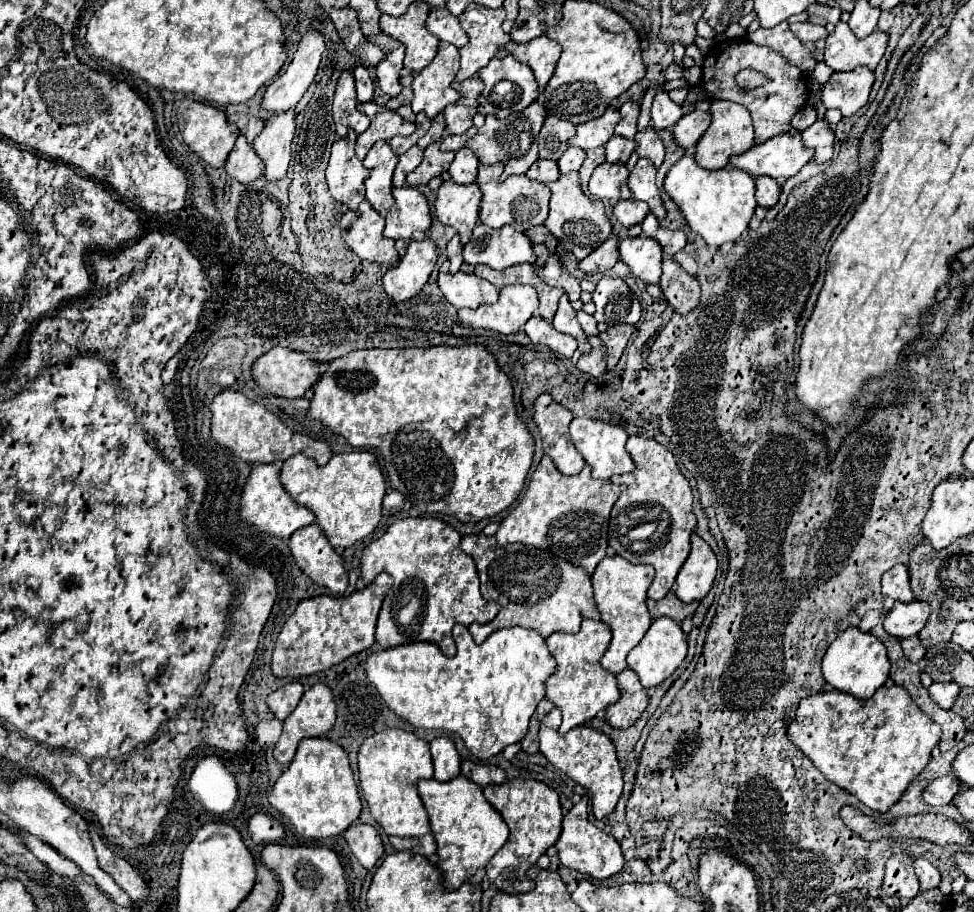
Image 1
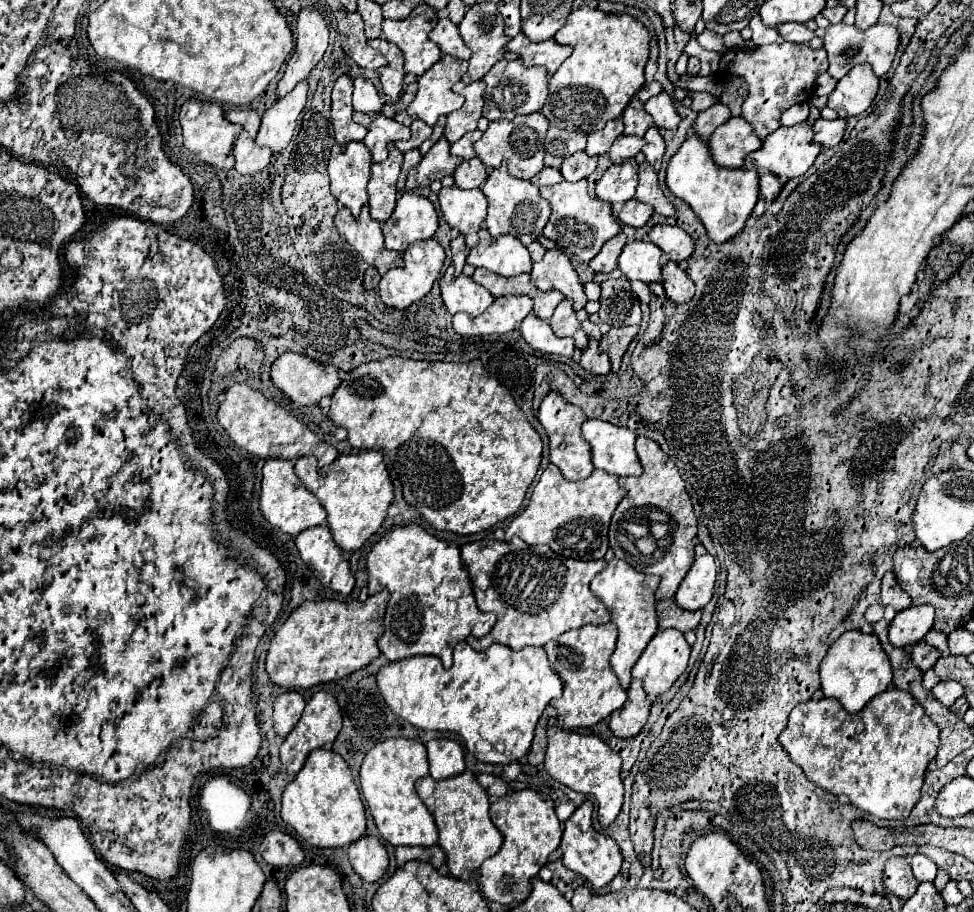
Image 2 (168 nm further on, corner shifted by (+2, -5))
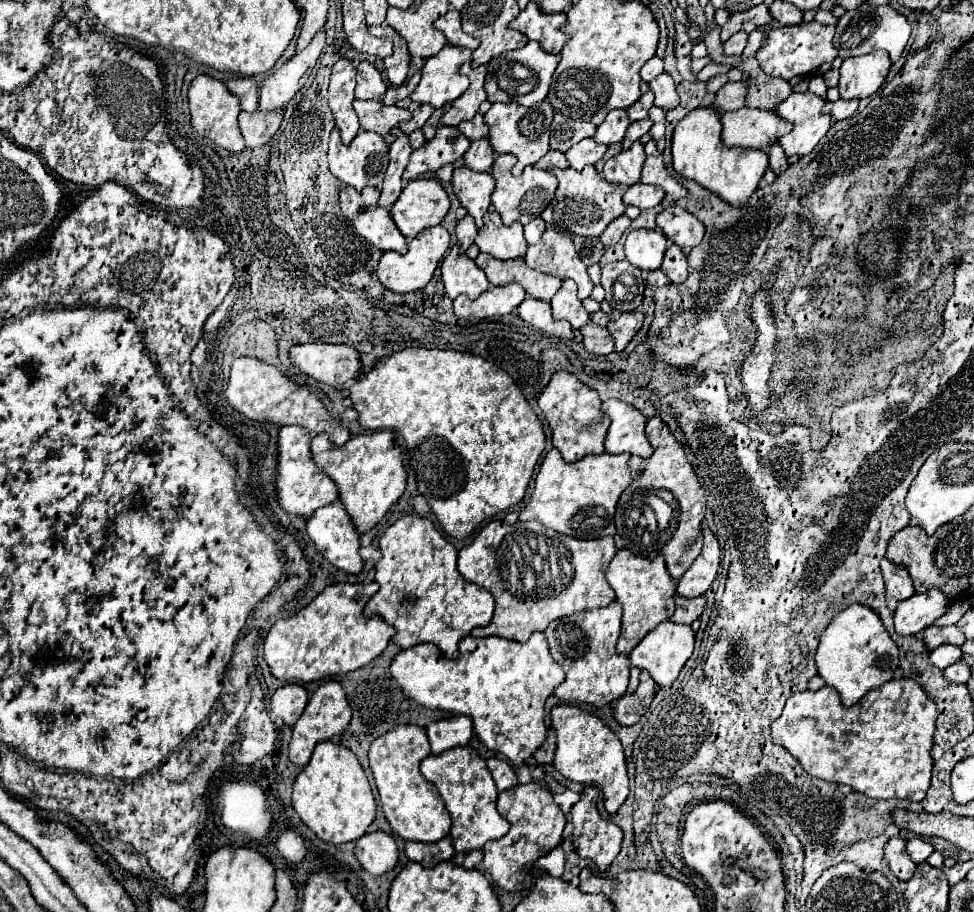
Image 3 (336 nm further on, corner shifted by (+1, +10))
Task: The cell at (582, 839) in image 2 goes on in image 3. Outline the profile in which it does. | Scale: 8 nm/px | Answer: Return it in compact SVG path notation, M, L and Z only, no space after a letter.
M584 787L580 793L580 801L572 807L572 843L580 857L592 859L600 871L606 871L614 857L620 853L622 829L612 821L600 817L596 809L598 789Z

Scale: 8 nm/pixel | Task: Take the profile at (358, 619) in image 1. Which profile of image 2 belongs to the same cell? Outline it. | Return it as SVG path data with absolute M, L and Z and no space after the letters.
M383 590L365 602L351 600L319 600L303 602L287 622L277 630L267 650L267 674L281 688L307 690L349 676L369 666L381 652L377 646L383 634L383 616L389 592Z

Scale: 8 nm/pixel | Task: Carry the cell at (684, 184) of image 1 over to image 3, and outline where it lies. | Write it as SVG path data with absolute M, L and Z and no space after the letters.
M698 107L690 111L674 129L672 165L680 177L696 181L700 187L718 195L730 207L744 207L768 169L768 155L756 149L724 147L720 131L720 115L712 107Z

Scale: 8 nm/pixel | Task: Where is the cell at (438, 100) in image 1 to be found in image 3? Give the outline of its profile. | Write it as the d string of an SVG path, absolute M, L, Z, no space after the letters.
M444 45L436 55L426 59L422 79L410 99L414 103L430 103L434 109L456 101L468 89L468 79L460 75L460 67L470 61L470 55L472 51L468 49Z

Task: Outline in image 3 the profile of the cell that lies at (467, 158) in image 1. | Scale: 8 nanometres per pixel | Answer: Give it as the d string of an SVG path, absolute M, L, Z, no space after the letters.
M486 139L472 141L470 149L464 153L464 165L474 171L490 171L494 163L494 149L488 145Z

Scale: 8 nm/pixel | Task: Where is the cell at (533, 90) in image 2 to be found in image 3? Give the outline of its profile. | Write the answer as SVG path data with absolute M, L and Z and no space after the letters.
M528 41L522 49L492 57L488 61L488 77L486 77L488 101L504 103L504 105L516 101L526 107L530 107L532 103L544 101L544 97L550 89L550 81L552 81L552 73L556 69L556 65L558 65L558 57L542 51L536 41Z

